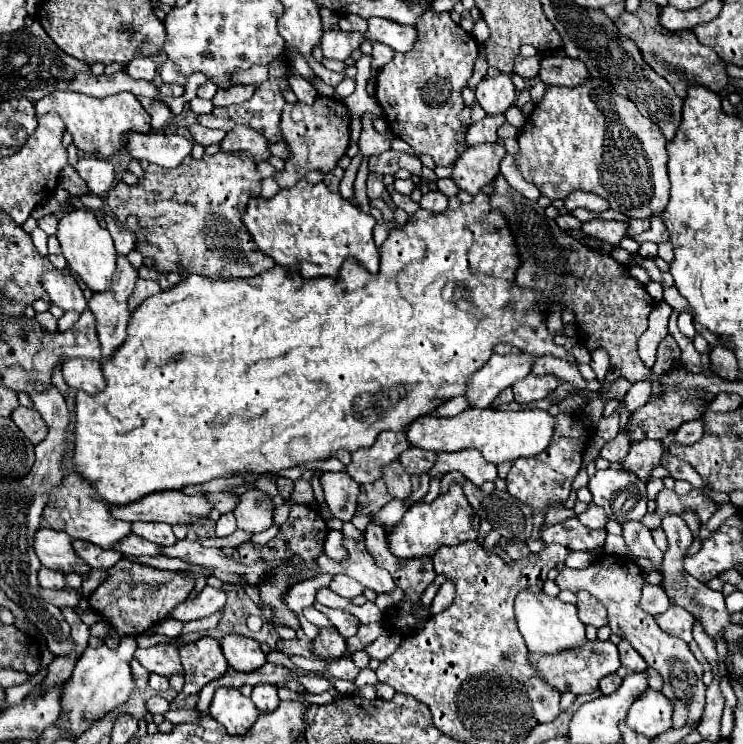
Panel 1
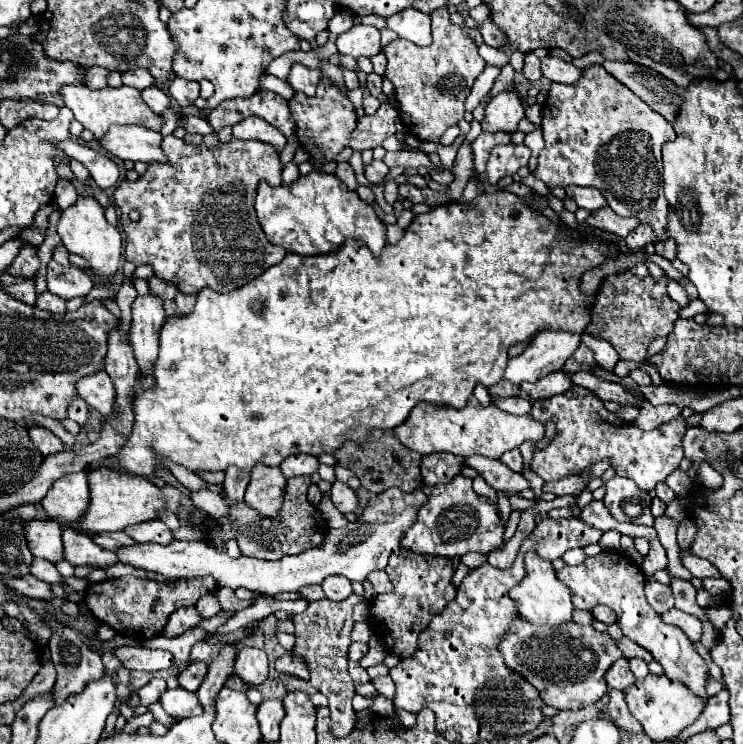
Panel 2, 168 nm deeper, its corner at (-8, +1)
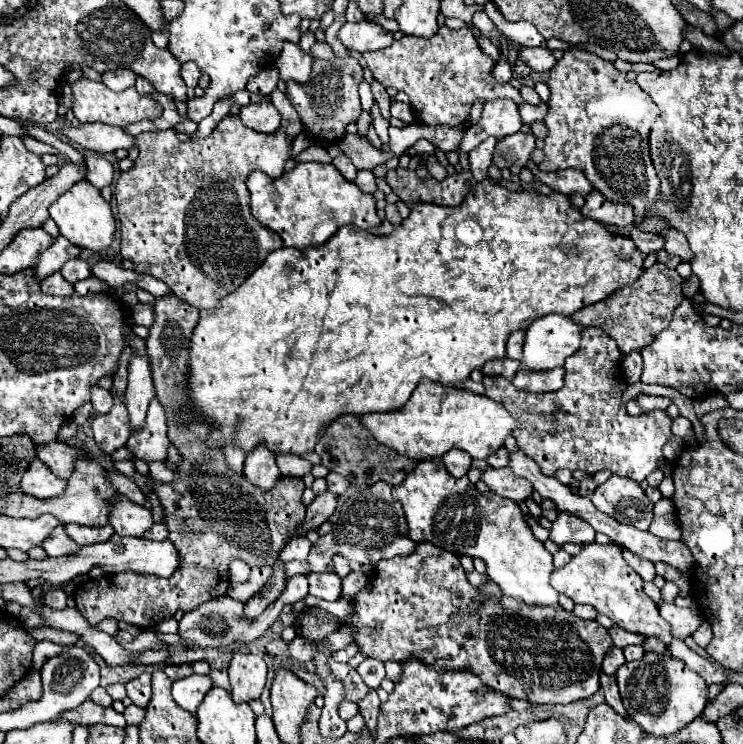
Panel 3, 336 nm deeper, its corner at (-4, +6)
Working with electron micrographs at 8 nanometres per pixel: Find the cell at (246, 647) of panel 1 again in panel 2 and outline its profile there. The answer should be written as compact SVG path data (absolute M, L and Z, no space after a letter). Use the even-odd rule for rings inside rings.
M241 648L235 660L235 674L249 686L259 686L267 680L269 660L259 648Z

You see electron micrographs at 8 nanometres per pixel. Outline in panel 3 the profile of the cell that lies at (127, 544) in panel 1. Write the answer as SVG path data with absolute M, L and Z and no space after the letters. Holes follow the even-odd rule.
M65 525L65 531L69 531L69 537L77 541L79 545L91 545L91 543L103 543L113 535L111 525L105 527L81 527L81 525Z

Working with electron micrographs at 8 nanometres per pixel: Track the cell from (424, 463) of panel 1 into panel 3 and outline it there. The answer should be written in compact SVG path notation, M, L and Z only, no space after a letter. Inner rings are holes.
M451 449L449 453L445 453L445 455L441 457L441 461L443 461L445 469L447 469L453 477L463 477L463 475L469 471L469 467L471 467L471 457L469 457L469 453L459 451L459 449Z

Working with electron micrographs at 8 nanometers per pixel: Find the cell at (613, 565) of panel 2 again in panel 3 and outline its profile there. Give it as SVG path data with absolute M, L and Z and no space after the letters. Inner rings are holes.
M583 545L583 551L579 555L571 557L565 567L551 573L551 585L559 593L571 597L575 603L595 607L597 613L607 615L621 629L643 637L657 637L665 643L667 649L671 647L671 625L663 617L659 617L657 605L643 593L643 579L633 571L633 567L627 565L619 545Z

